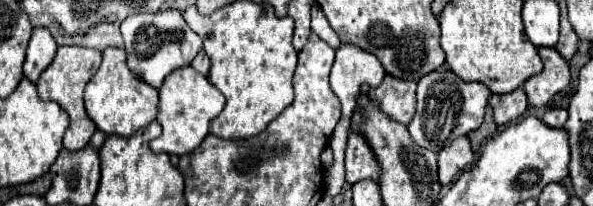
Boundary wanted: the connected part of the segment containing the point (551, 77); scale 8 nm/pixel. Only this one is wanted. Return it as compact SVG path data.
M542 47L538 49L540 57L544 61L544 71L540 75L530 77L524 83L524 91L528 95L528 103L534 107L546 105L556 93L568 87L570 83L570 67L568 61L564 61L556 49Z

